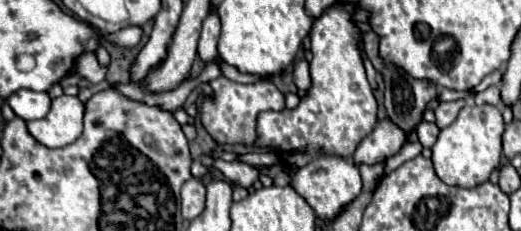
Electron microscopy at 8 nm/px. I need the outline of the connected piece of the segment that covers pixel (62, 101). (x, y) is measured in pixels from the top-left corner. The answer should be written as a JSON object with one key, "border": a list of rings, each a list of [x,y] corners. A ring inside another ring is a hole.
{"border":[[[61,95],[61,97],[51,101],[51,111],[43,119],[29,121],[27,129],[45,147],[51,147],[51,149],[53,147],[65,147],[65,145],[73,143],[83,131],[83,103],[77,97]]]}

